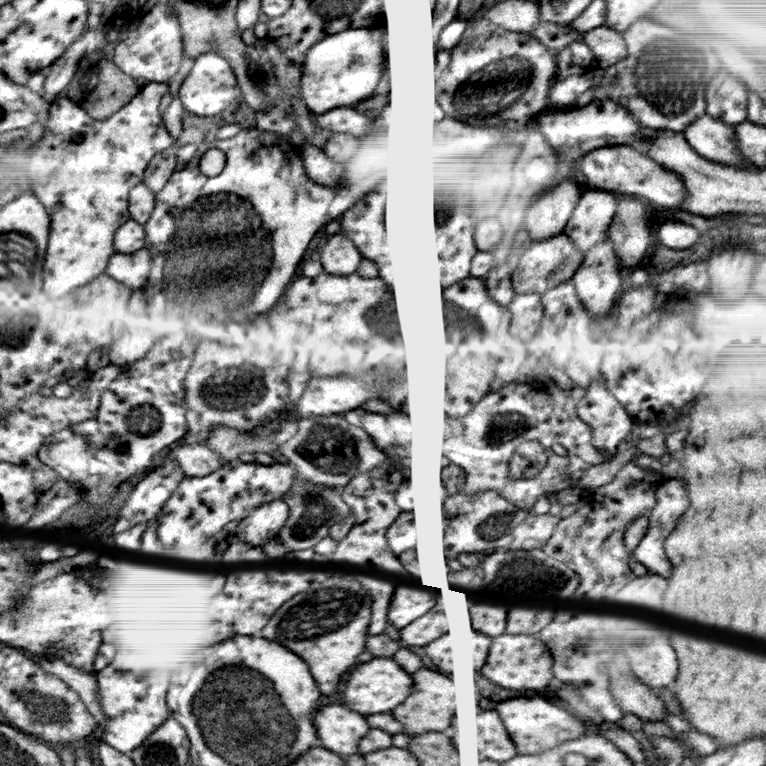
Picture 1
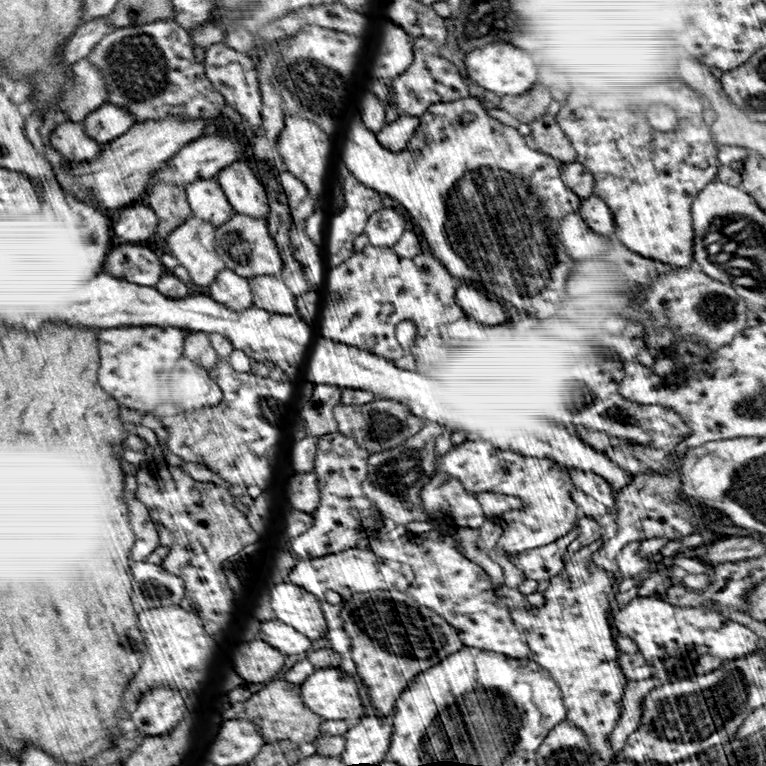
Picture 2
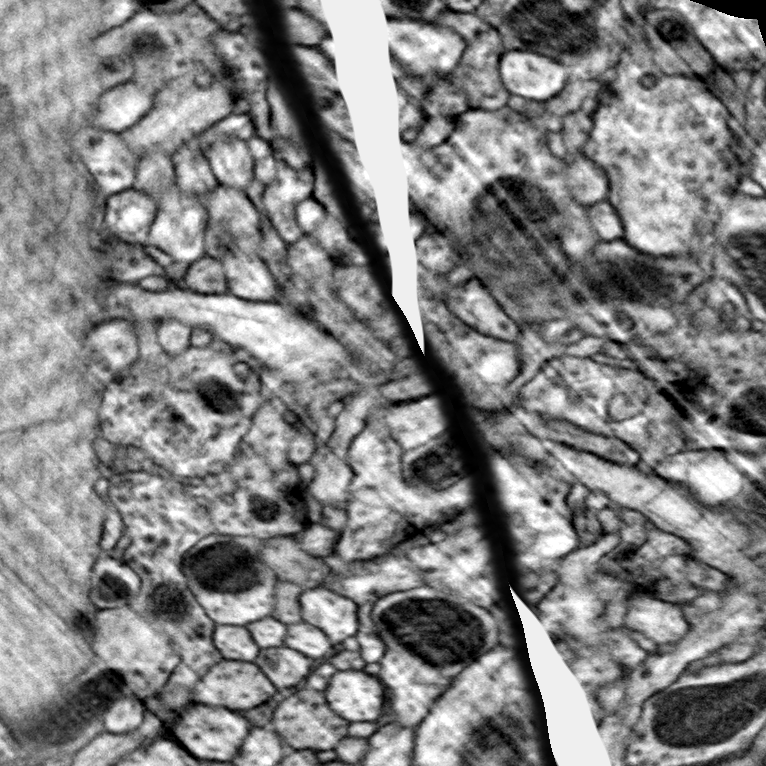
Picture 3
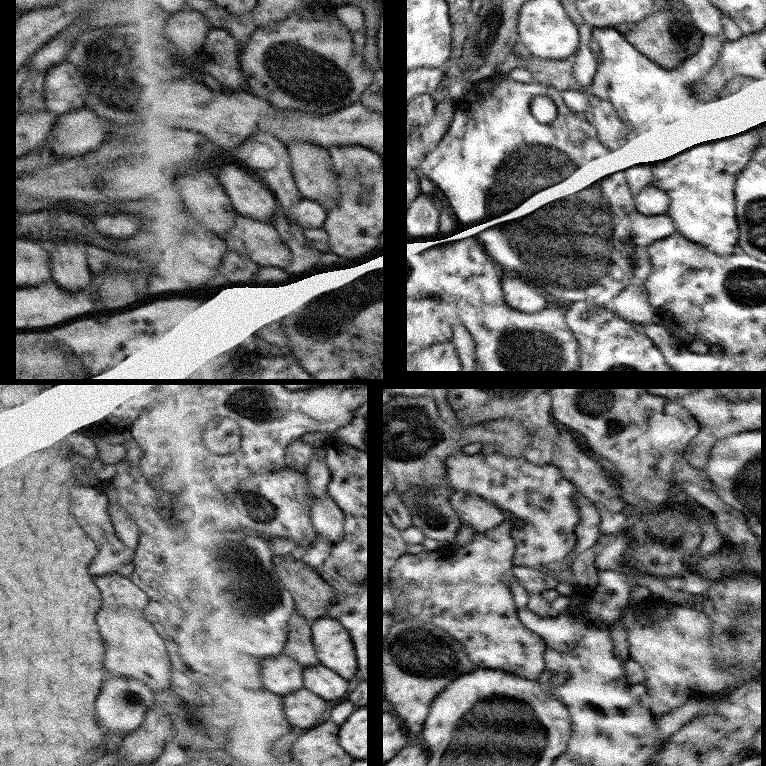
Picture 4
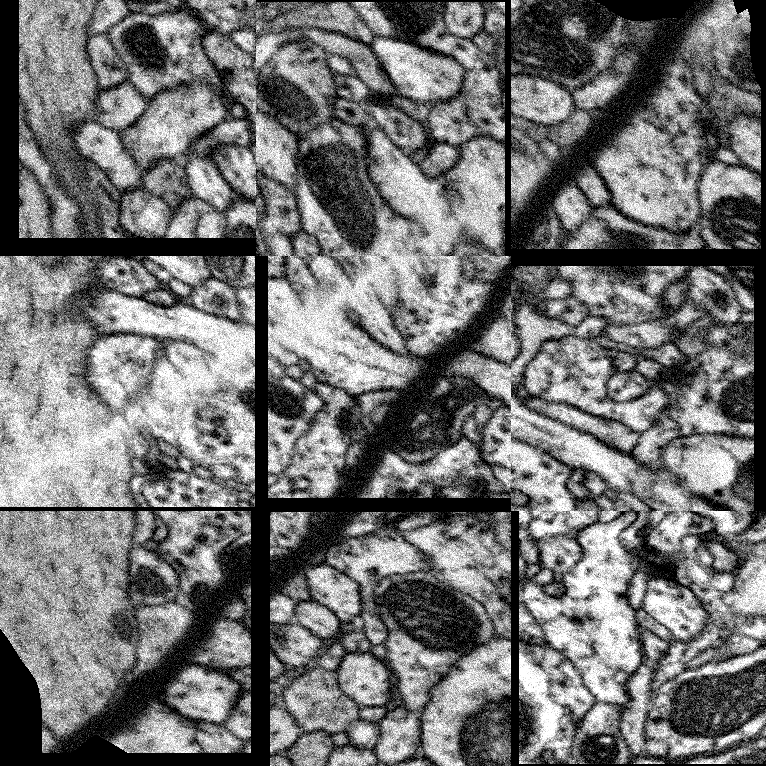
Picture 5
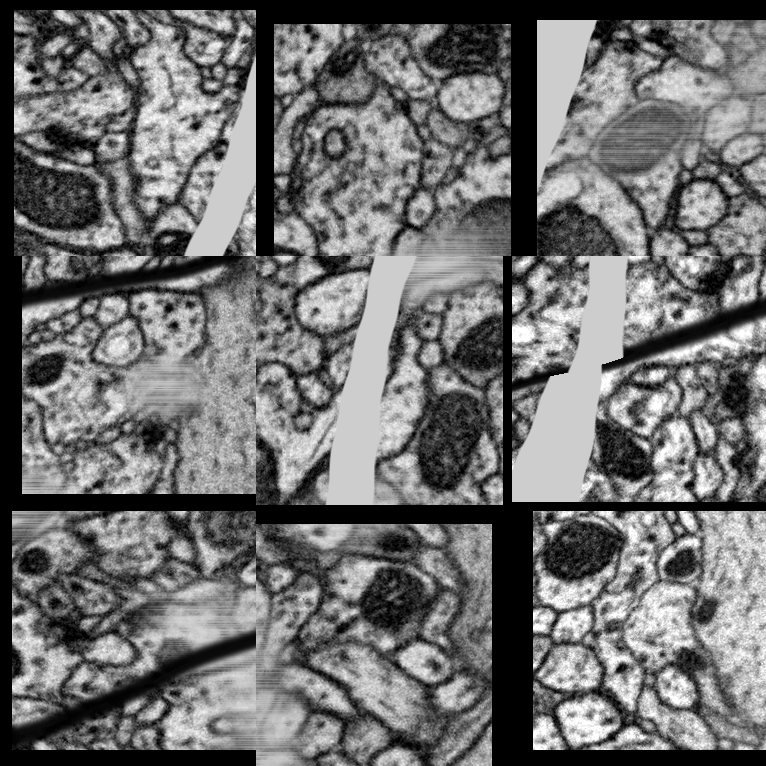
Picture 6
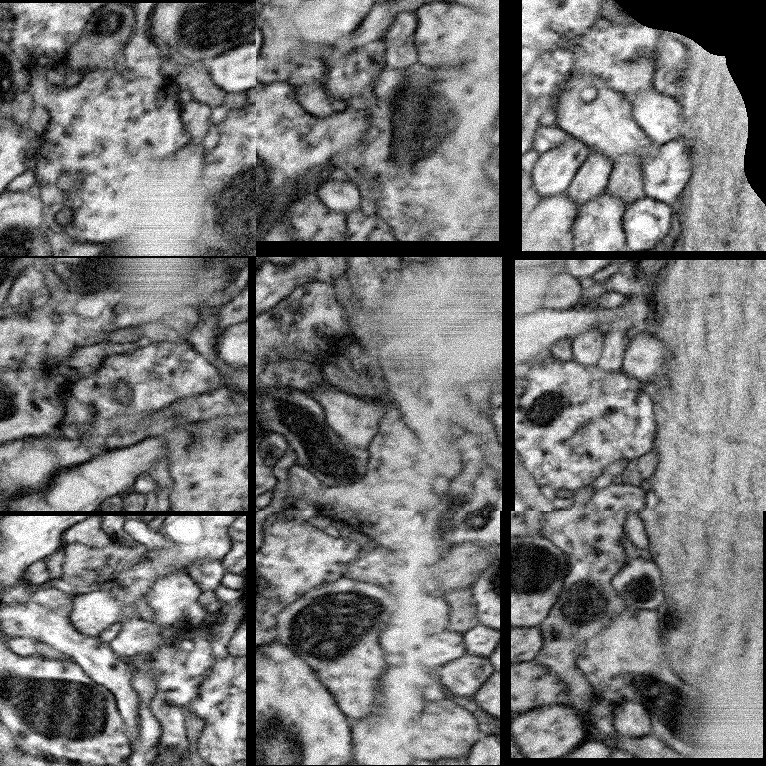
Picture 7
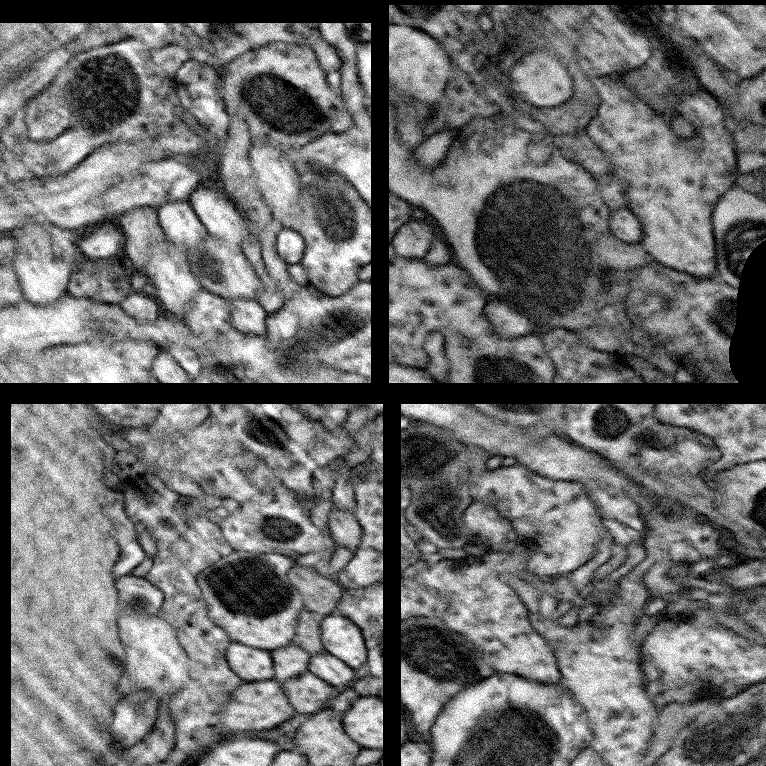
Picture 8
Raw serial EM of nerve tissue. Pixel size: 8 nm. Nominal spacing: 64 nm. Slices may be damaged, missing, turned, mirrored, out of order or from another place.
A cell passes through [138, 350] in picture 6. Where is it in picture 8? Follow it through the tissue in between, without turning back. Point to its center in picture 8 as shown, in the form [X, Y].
[182, 408]

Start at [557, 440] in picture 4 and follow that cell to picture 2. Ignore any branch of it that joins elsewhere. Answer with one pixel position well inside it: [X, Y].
[597, 488]

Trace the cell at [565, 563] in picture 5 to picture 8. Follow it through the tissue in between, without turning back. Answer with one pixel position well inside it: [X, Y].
[565, 588]

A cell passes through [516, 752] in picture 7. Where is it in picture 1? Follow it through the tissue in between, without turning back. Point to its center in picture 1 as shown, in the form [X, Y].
[486, 734]

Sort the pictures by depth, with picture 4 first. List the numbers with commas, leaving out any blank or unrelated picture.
4, 1, 8, 2, 6, 5, 3, 7

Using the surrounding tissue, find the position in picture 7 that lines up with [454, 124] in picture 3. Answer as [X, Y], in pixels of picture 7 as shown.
[298, 96]

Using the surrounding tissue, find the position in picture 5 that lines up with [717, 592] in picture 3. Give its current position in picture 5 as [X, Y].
[732, 577]

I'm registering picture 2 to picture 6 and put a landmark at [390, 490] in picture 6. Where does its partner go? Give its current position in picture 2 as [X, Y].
[374, 218]

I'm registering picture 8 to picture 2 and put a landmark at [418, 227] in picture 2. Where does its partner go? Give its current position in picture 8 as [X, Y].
[450, 239]

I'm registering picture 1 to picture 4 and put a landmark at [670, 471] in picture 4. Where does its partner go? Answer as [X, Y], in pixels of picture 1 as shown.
[68, 497]

